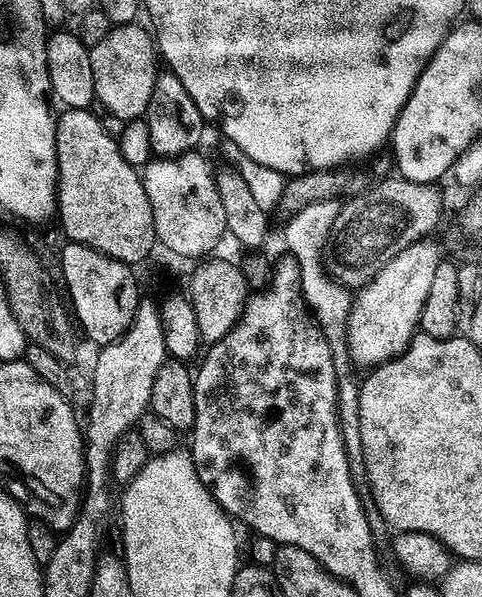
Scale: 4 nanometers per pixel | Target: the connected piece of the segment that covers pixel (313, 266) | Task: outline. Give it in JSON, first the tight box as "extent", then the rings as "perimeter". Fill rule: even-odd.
{"extent":[286,199,353,364],"perimeter":[[[340,199],[319,201],[301,208],[286,223],[287,225],[287,247],[289,253],[295,257],[301,268],[301,288],[303,299],[307,301],[307,309],[315,318],[315,322],[321,328],[325,340],[329,344],[331,358],[337,364],[342,363],[342,358],[348,357],[347,352],[347,324],[351,315],[351,304],[353,294],[348,287],[336,282],[327,272],[325,265],[325,251],[327,239],[331,237],[331,229],[339,215]]]}

